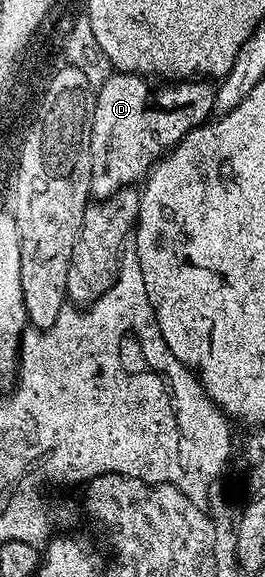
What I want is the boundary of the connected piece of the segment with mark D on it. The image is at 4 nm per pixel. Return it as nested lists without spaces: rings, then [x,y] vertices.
[[[112,73],[104,84],[97,86],[92,100],[92,124],[90,125],[90,192],[96,199],[105,199],[121,191],[123,187],[139,184],[148,172],[156,166],[165,153],[177,147],[184,140],[186,133],[200,127],[216,111],[217,84],[204,77],[187,81],[149,81],[137,73],[126,75]]]

